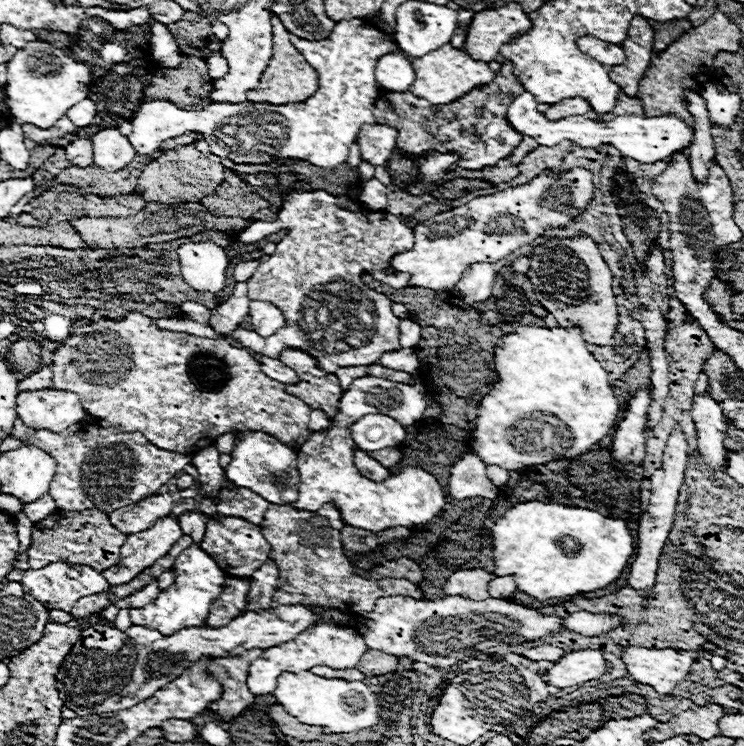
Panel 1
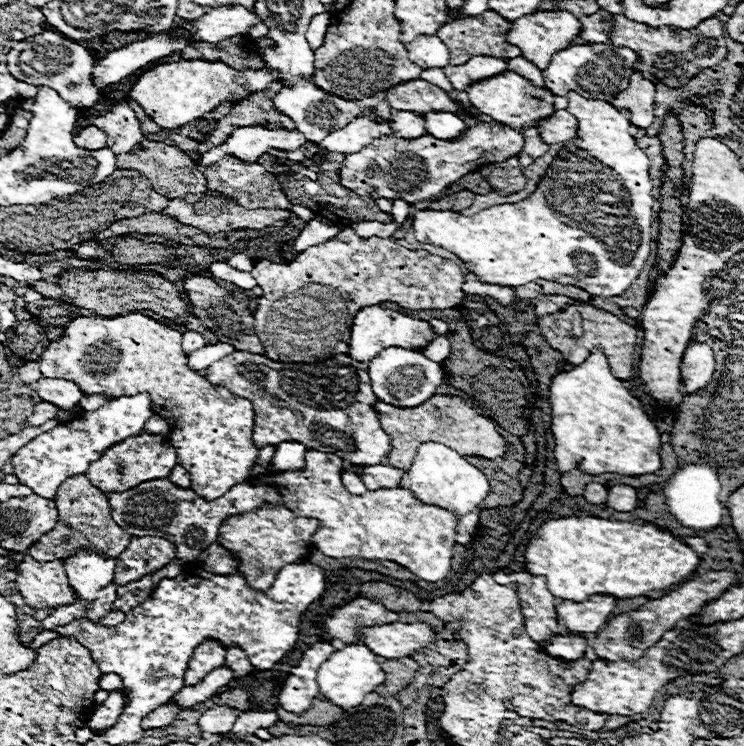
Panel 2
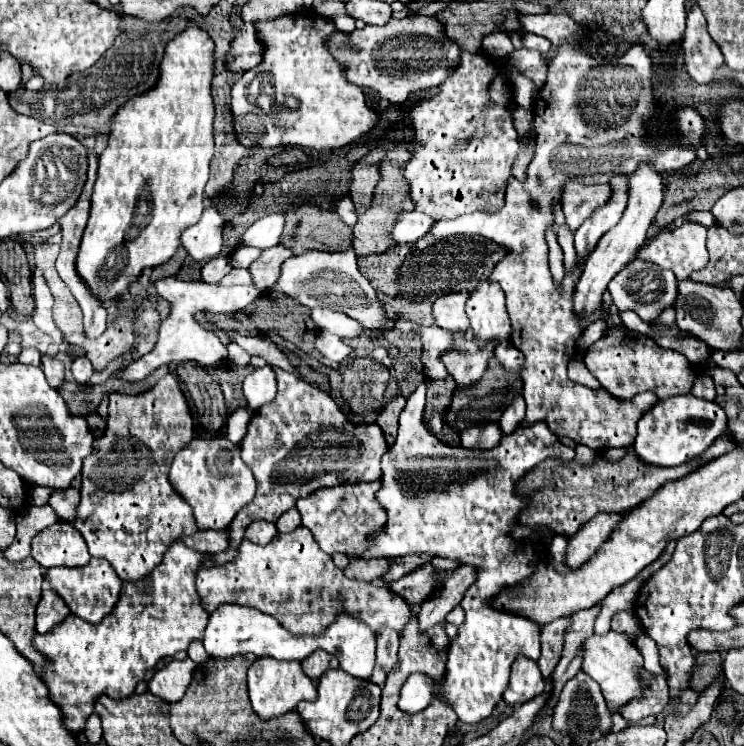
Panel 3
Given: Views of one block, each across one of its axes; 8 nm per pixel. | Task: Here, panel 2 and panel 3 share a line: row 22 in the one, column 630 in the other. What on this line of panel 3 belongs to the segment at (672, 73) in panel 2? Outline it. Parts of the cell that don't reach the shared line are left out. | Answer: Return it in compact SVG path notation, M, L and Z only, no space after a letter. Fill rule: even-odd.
M620 612L612 618L612 630L614 632L626 632L630 634L630 638L638 638L640 634L644 634L642 630L642 622L638 622L638 616L632 616L630 612ZM666 672L644 676L642 686L646 686L646 690L642 690L642 698L634 698L634 702L628 702L620 710L622 718L630 724L636 724L646 716L660 714L664 710L664 706L668 704L668 700L670 700Z

